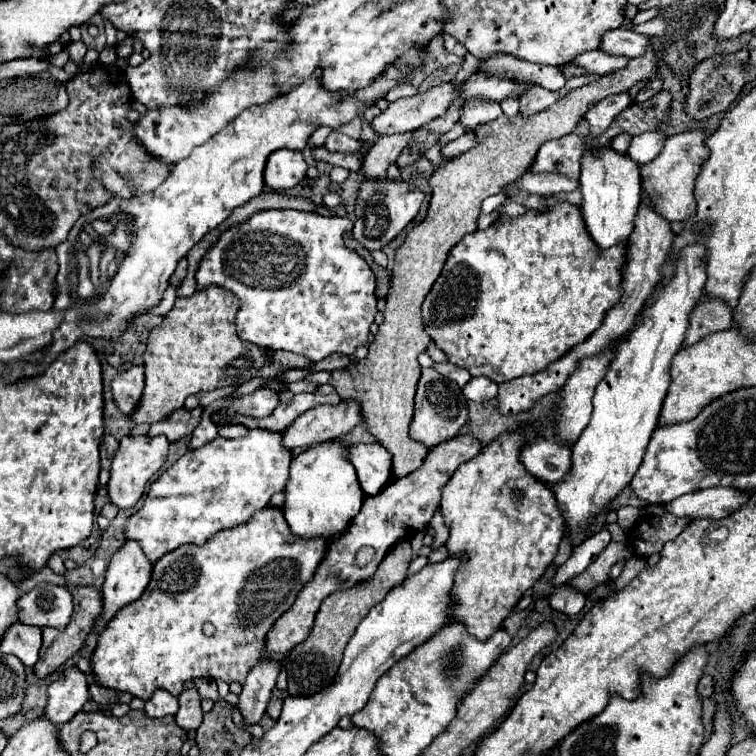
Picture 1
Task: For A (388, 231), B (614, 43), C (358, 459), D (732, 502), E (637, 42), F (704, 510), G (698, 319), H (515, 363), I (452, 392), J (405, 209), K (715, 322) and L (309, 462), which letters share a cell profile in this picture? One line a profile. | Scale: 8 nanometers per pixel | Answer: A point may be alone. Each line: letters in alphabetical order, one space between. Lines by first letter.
A J
B E
C
D F
G K
H
I
L

